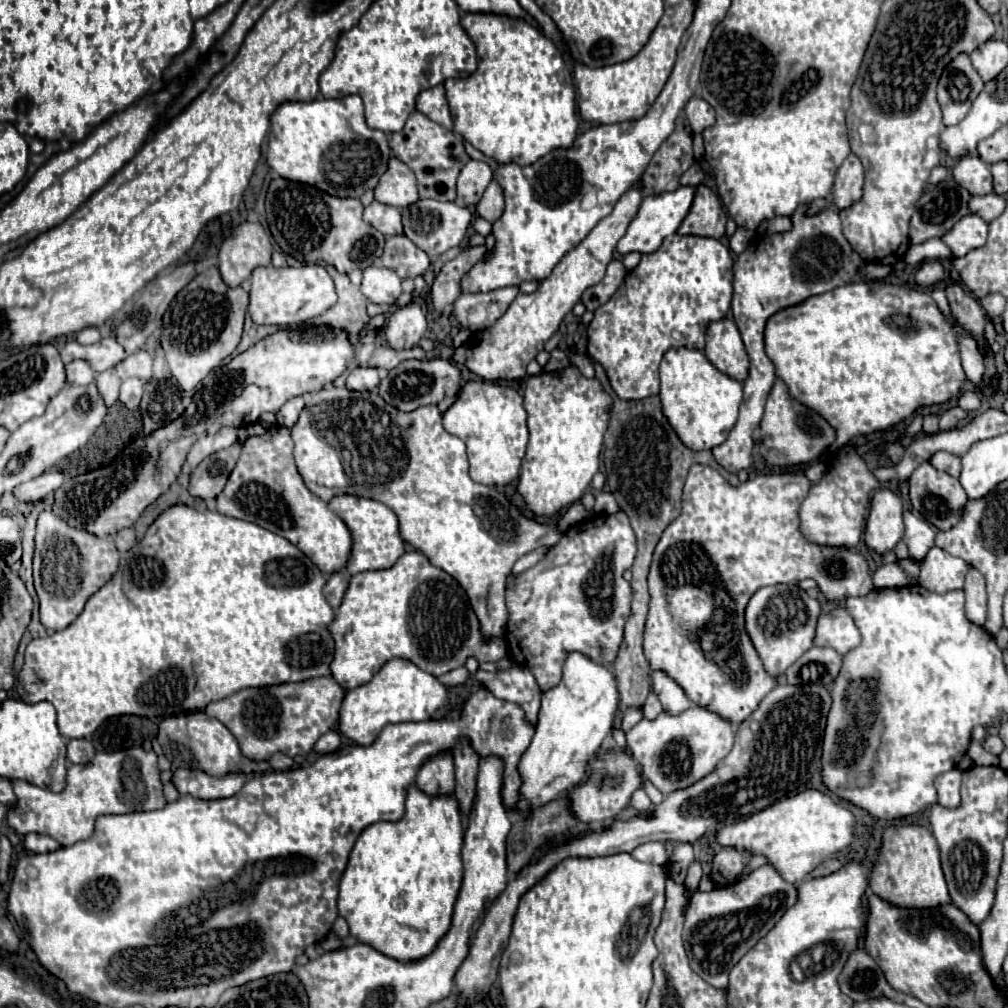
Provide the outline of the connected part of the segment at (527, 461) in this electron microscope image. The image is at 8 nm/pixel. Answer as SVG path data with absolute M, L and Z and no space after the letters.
M571 365L563 371L563 377L549 373L529 377L523 407L527 411L529 445L521 463L517 493L525 499L529 511L539 517L549 517L581 499L593 475L599 471L599 453L609 421L611 397L601 389L597 379L585 379Z

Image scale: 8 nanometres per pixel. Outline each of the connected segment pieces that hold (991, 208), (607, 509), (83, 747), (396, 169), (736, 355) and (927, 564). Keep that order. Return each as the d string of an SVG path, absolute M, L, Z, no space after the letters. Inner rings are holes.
M989 193L983 197L971 197L969 201L969 213L979 215L987 223L991 223L995 217L999 217L1005 209L1005 199L997 193Z
M599 491L597 501L595 501L595 511L599 511L599 513L617 513L619 505L617 505L617 501L611 493Z
M71 739L67 743L67 761L69 763L89 763L95 755L93 745L87 739Z
M397 157L389 159L389 167L385 175L381 175L373 193L377 201L393 207L409 207L419 199L413 171L409 171L409 167L405 167Z
M721 319L707 327L705 355L721 373L745 381L749 373L749 355L743 347L737 325L731 319Z
M933 547L925 555L925 559L921 559L919 567L921 567L919 585L933 593L947 593L953 589L961 589L965 575L969 571L969 565L963 559L949 555L941 547Z

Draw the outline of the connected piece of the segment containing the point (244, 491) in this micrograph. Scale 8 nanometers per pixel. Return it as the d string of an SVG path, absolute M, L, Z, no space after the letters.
M271 427L267 433L249 437L243 443L243 453L231 471L225 489L217 495L217 511L257 523L259 527L289 539L327 575L341 571L347 565L351 533L327 503L305 487L293 461L293 441L287 427Z

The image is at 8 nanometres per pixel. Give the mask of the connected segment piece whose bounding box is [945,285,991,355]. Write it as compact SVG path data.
M953 285L945 289L953 317L957 319L959 327L965 329L969 335L975 337L975 341L979 343L979 347L983 347L983 351L989 355L989 343L985 339L985 311L979 305L979 301L975 297L971 297L963 287Z

